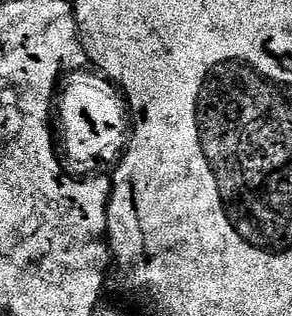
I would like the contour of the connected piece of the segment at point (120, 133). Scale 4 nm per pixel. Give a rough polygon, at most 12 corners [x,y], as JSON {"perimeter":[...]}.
{"perimeter":[[114,83],[62,84],[69,157],[94,165],[129,143],[129,108]]}

